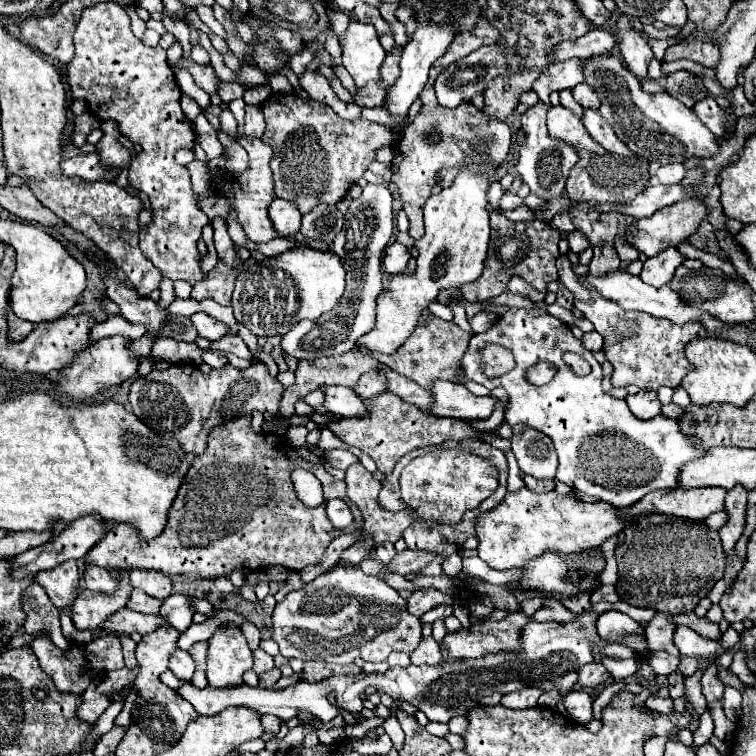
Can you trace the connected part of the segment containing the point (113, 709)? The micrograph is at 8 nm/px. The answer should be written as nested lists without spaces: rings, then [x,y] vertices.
[[[113,702],[113,704],[99,716],[93,734],[99,734],[99,736],[101,736],[101,734],[105,734],[105,730],[111,730],[111,728],[113,728],[113,722],[115,722],[115,718],[117,718],[117,714],[121,712],[121,708],[123,708],[123,702]]]

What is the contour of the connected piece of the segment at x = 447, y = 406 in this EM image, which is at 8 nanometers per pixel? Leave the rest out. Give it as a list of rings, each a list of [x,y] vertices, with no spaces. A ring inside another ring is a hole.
[[[447,380],[441,384],[433,384],[431,390],[435,394],[433,414],[437,416],[449,416],[449,418],[461,418],[461,420],[477,420],[477,418],[485,420],[501,404],[493,396],[479,398],[471,394],[465,386],[453,384]]]

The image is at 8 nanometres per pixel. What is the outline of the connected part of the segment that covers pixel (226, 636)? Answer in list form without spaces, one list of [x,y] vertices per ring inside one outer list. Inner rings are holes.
[[[225,624],[209,640],[207,680],[211,688],[231,688],[243,684],[243,674],[253,668],[253,654],[239,626]]]

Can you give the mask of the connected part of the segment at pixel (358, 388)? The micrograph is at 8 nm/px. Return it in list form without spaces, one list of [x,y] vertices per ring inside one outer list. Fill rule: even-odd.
[[[377,372],[363,374],[363,378],[359,378],[359,382],[353,386],[353,392],[359,398],[373,398],[375,394],[385,392],[385,380],[381,380],[381,376],[377,376]]]

